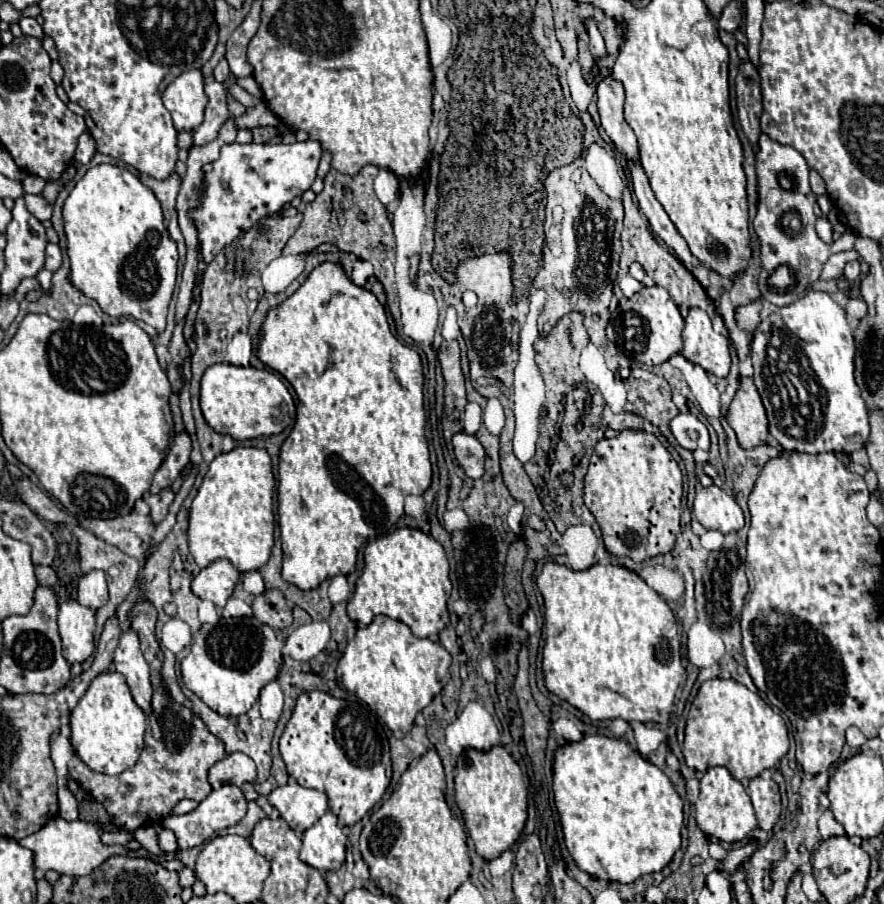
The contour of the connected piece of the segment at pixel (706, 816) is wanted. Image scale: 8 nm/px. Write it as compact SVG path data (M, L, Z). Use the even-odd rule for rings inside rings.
M711 767L703 775L701 793L695 801L695 821L705 835L713 835L725 843L737 843L757 827L755 811L743 783L733 779L733 775L725 767Z

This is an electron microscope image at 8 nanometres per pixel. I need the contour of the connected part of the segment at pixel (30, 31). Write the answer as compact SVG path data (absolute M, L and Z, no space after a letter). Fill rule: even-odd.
M21 17L19 25L21 25L21 31L25 35L33 35L37 39L43 39L43 29L41 29L41 25L33 17Z

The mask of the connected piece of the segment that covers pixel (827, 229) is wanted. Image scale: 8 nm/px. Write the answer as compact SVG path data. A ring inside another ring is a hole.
M817 219L817 235L819 235L827 245L833 243L833 229L831 229L831 223L829 223L827 219Z

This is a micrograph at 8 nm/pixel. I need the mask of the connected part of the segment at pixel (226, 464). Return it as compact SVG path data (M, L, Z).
M239 445L233 451L221 453L211 461L209 471L199 487L199 493L193 499L189 511L189 531L187 531L189 551L201 569L217 559L229 559L241 573L259 569L263 563L267 563L273 547L273 529L275 529L273 487L275 487L273 465L265 449Z

